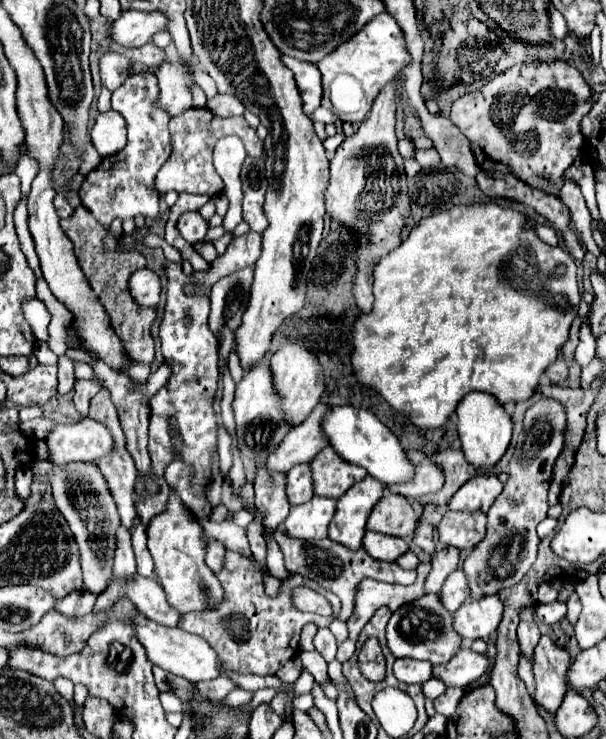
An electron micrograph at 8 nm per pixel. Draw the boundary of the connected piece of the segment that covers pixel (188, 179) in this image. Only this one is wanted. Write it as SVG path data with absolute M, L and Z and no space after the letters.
M189 108L187 112L171 118L169 130L173 136L173 152L155 178L155 188L161 194L165 194L167 190L189 192L189 194L207 194L210 197L221 194L225 184L223 184L221 176L215 172L213 162L211 162L213 146L221 136L239 134L239 138L245 144L247 156L261 156L263 154L263 140L259 140L257 132L245 122L243 116L221 118L221 116L215 116L213 112L209 112L207 108Z

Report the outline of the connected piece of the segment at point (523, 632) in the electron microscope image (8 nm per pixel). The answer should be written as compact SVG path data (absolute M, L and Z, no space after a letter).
M527 608L521 612L521 622L519 622L519 628L517 628L517 638L519 638L519 646L521 646L521 654L529 660L533 656L533 650L535 650L535 644L539 642L539 630L537 630L537 622L535 622L535 610L533 608Z

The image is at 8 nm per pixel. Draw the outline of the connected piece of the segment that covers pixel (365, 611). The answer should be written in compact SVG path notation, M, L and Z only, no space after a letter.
M421 562L417 566L417 580L411 586L401 586L401 584L383 584L379 580L363 580L359 584L357 590L357 598L355 598L355 612L353 616L347 620L347 628L349 628L349 638L339 644L337 648L337 660L345 662L351 658L351 654L355 652L355 644L357 644L357 636L363 630L363 626L371 620L373 612L381 606L389 606L391 610L397 610L399 606L417 600L419 596L423 596L423 582L427 580L427 572L431 570L431 564Z

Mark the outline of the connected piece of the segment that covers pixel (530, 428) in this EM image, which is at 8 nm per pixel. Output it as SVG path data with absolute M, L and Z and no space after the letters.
M539 398L525 412L519 444L509 462L509 478L503 492L495 498L493 506L487 512L487 534L463 562L463 572L467 574L473 600L497 594L501 588L517 584L535 562L539 544L535 528L547 516L549 480L555 458L563 448L563 430L565 412L563 406L553 398Z

